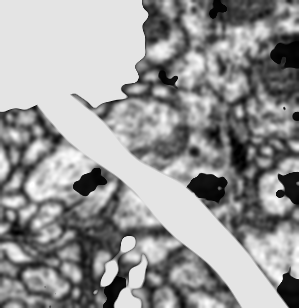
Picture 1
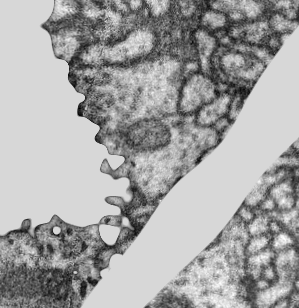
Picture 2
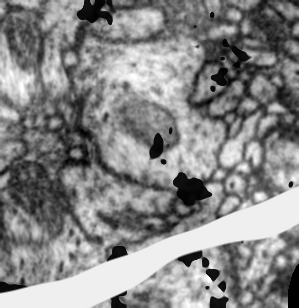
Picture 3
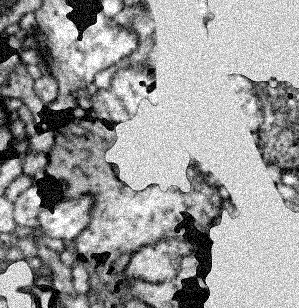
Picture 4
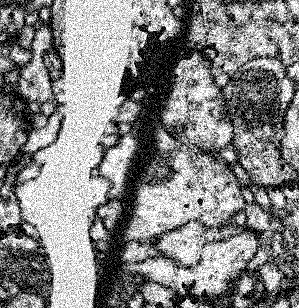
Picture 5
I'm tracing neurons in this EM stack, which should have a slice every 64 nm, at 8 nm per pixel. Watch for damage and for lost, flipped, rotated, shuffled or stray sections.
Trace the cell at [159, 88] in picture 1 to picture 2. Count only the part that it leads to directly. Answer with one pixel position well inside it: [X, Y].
[146, 208]

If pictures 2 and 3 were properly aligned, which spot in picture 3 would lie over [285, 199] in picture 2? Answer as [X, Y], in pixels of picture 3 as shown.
[258, 156]

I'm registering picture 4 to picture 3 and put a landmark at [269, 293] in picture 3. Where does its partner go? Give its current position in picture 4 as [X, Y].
[0, 30]

